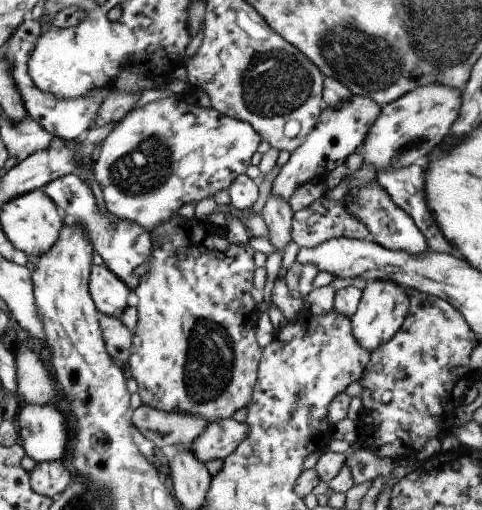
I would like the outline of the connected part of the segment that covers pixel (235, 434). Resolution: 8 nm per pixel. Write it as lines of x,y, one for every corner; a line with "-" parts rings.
231,417
210,423
206,432
191,444
191,452
204,463
230,457
249,436
249,422
237,422

